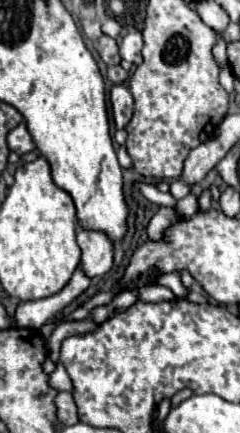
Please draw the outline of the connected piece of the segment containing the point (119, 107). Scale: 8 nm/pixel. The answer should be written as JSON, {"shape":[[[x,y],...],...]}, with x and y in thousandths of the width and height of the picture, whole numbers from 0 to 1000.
{"shape":[[[517,194],[467,199],[458,208],[458,240],[467,240],[467,273],[483,296],[517,296],[550,273],[550,217]]]}

